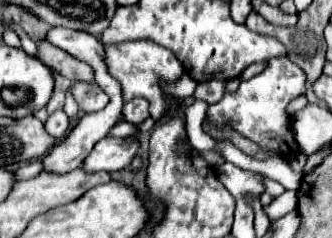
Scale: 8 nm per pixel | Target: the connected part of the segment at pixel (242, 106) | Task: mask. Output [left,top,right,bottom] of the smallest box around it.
[207,57,305,159]

